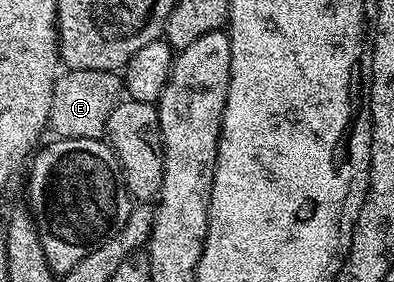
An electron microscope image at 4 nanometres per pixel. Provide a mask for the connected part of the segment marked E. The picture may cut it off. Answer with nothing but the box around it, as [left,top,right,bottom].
[48,71,122,139]

